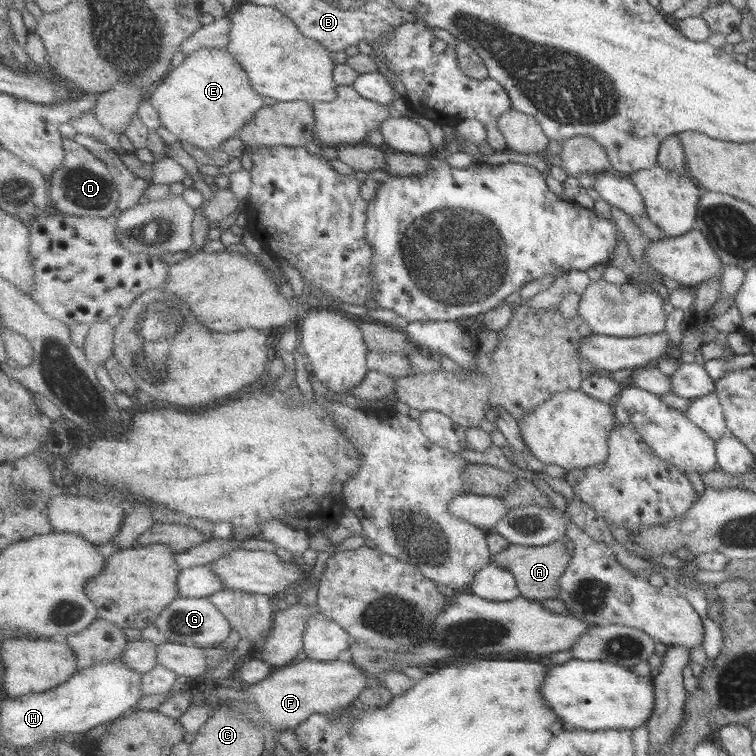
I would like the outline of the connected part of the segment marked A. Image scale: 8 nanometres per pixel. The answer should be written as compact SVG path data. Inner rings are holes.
M562 541L543 546L523 546L511 543L505 550L492 555L490 564L499 564L511 571L517 579L520 592L527 599L557 599L561 592L560 578L574 557L573 551L567 552Z

